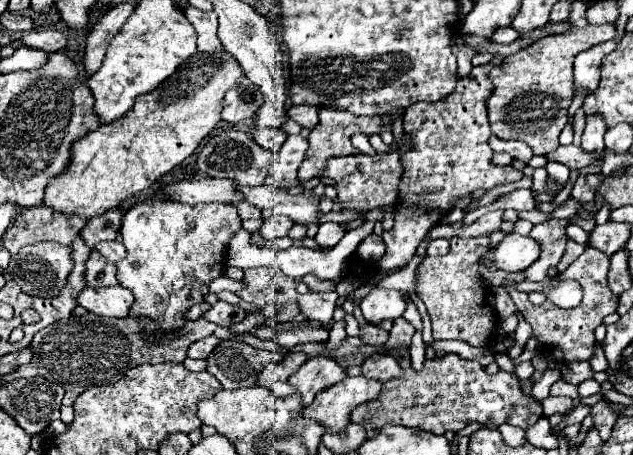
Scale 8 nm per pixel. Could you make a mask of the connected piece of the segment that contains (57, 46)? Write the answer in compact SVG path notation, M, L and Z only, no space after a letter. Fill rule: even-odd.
M50 29L30 31L22 37L22 43L26 47L42 49L46 53L52 53L52 51L62 51L66 47L66 35L60 33L60 31L50 31Z

